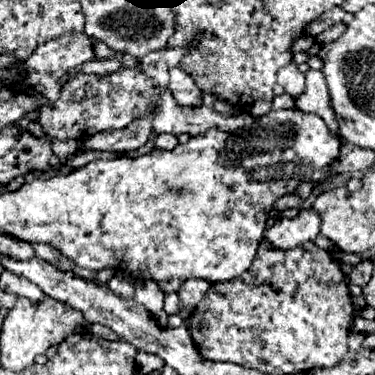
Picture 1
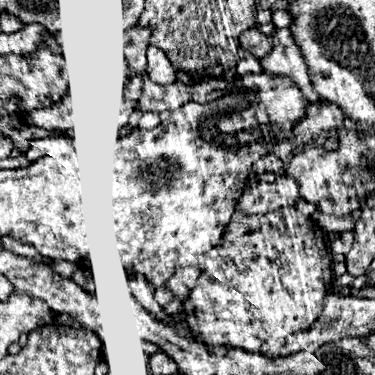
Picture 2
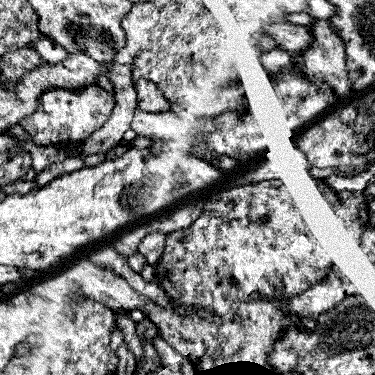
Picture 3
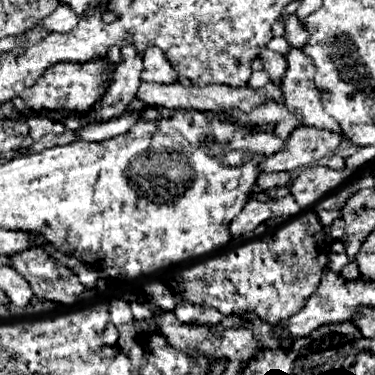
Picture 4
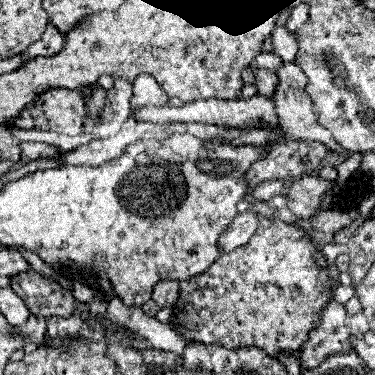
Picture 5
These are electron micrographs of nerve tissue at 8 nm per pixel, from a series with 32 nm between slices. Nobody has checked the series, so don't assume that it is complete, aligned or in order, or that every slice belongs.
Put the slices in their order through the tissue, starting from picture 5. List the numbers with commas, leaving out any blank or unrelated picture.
5, 4, 3, 2, 1

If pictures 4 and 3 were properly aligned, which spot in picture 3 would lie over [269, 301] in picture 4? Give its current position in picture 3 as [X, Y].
[285, 267]

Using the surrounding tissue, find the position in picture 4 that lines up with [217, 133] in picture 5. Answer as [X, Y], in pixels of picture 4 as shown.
[228, 120]

